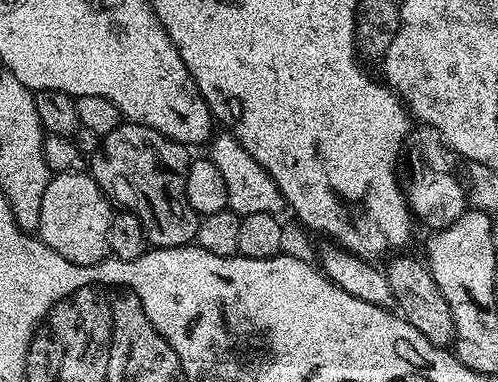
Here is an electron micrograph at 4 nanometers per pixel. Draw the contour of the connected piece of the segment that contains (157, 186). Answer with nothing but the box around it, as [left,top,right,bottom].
[89,122,201,248]

